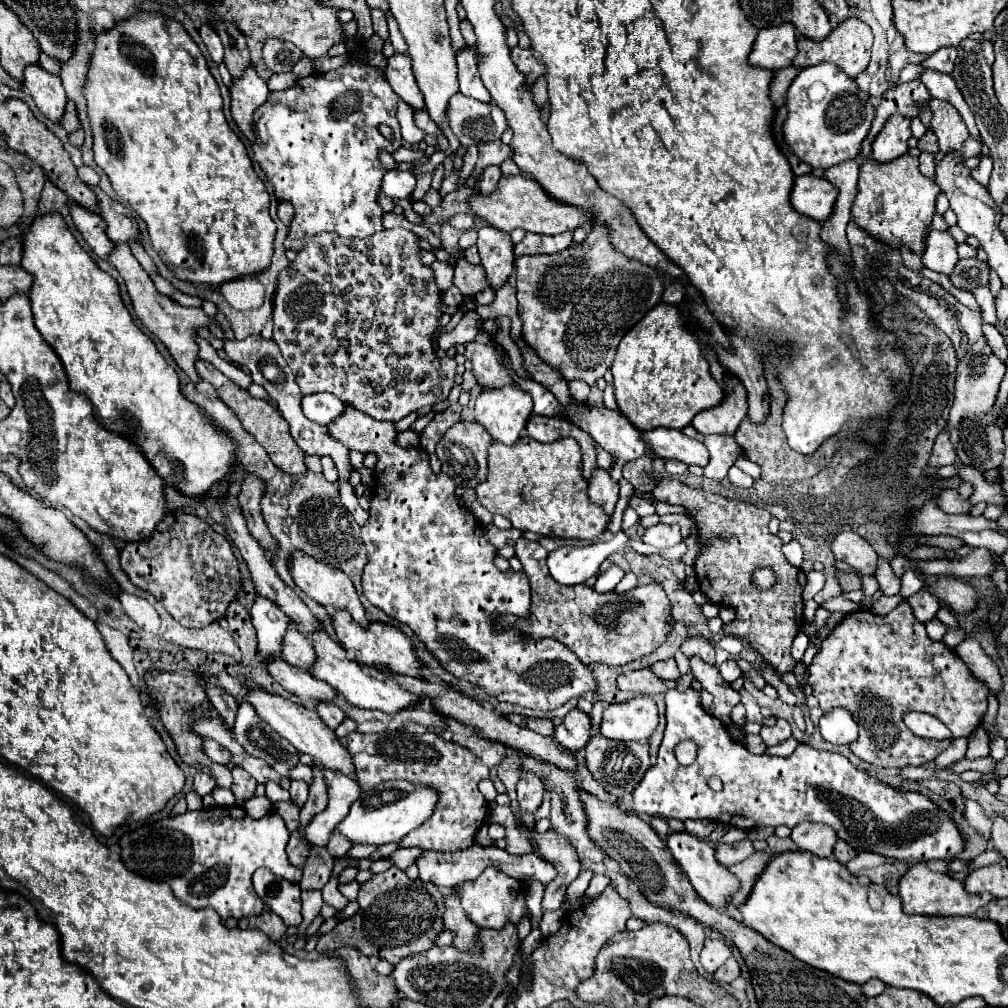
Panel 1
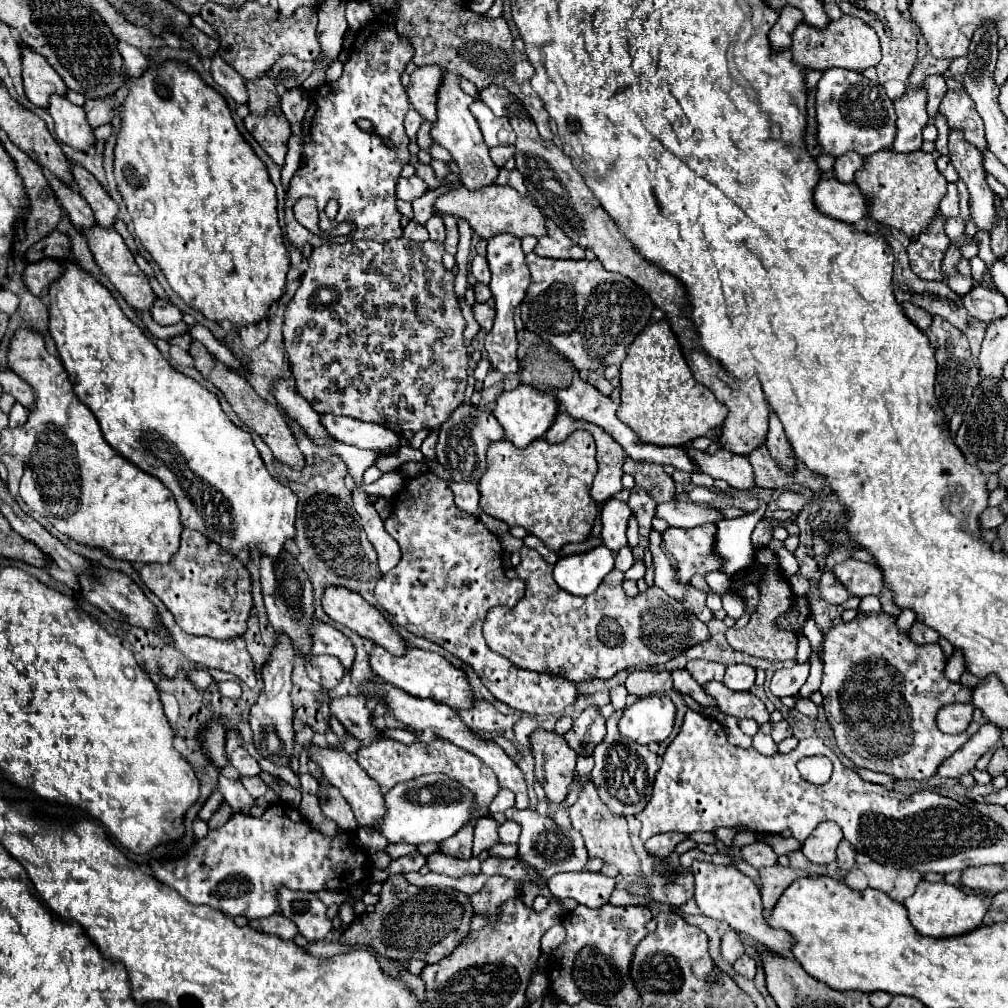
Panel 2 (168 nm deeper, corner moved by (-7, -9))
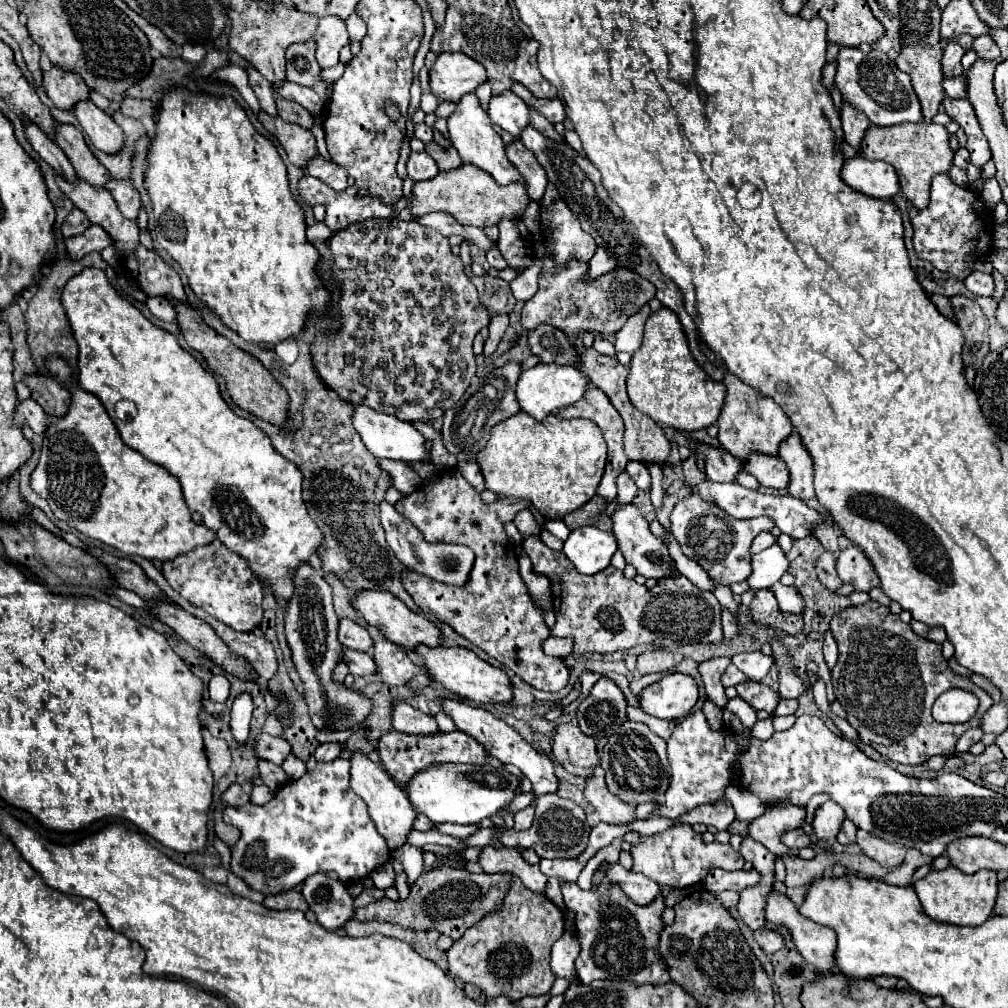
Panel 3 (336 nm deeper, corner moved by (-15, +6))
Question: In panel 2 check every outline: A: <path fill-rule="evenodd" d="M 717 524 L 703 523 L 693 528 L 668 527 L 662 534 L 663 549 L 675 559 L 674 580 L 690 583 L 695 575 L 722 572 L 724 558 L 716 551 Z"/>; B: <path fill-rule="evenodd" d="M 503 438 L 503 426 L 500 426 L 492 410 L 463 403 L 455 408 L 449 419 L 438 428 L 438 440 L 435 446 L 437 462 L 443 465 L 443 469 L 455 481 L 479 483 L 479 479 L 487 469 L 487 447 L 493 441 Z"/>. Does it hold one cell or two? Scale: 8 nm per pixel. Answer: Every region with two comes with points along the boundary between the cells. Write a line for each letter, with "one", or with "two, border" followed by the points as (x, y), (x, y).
A: one
B: one

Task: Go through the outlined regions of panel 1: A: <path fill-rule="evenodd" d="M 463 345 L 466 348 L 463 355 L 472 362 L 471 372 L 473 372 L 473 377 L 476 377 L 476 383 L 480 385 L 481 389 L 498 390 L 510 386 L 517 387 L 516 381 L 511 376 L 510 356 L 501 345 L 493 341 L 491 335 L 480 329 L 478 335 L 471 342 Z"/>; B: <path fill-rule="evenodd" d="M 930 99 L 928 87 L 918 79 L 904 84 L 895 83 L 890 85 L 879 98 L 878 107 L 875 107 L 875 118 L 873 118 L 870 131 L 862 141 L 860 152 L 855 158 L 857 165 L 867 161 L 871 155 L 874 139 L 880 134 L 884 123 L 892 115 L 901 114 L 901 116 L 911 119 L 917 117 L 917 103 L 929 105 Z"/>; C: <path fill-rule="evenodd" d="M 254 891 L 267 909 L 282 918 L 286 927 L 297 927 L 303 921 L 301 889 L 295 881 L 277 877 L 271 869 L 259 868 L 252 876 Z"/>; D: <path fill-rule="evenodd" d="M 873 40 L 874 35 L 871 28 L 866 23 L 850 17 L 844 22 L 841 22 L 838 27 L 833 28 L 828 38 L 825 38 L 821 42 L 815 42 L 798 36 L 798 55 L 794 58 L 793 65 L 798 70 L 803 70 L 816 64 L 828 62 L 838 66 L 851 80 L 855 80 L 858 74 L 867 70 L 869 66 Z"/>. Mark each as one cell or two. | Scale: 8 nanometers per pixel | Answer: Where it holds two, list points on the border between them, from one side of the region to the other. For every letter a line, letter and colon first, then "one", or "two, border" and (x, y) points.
A: one
B: one
C: one
D: one

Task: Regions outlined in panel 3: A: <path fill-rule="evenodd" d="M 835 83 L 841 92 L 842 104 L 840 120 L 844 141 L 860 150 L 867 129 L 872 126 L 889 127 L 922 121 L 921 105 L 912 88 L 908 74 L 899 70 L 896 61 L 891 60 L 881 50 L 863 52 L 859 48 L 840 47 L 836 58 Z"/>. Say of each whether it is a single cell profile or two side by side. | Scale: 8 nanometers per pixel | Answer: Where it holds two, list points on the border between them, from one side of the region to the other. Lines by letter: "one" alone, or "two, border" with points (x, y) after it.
A: two, border (844, 103), (854, 106), (872, 124)

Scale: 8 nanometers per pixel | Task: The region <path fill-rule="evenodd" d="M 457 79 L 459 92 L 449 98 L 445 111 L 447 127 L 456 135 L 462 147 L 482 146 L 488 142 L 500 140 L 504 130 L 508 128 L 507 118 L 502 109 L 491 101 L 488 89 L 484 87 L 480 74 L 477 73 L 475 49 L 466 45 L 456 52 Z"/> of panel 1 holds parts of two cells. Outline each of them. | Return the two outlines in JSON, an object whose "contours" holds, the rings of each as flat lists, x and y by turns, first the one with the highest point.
{"contours":[[[466,45,456,52,457,79,459,81,459,92,464,96,480,100,480,102,491,103,488,89,484,87,480,74,477,73,475,49]],[[460,92,449,98,445,118,462,147,500,140,508,128,506,115,496,103,480,102]]]}

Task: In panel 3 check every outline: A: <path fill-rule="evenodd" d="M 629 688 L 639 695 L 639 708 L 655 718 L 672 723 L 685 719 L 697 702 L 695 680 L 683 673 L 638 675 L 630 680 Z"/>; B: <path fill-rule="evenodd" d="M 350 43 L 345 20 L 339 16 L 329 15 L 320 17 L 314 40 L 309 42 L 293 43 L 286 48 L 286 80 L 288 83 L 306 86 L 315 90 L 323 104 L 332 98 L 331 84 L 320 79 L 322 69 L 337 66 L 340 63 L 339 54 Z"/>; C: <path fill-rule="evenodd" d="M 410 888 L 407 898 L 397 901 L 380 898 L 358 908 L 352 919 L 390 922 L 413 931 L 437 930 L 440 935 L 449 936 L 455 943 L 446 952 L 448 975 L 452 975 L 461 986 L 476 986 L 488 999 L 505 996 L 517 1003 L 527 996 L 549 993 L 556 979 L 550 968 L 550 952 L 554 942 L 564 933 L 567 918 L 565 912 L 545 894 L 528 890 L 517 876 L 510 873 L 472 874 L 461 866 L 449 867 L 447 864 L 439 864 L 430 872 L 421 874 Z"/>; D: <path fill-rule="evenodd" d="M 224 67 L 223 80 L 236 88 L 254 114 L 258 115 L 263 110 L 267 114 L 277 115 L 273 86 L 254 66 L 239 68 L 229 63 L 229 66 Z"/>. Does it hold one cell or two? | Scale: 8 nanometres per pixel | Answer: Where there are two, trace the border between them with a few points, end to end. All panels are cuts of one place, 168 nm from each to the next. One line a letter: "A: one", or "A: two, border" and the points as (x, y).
A: two, border (666, 674), (651, 683), (639, 695)
B: two, border (314, 40), (316, 62), (322, 68)
C: two, border (512, 875), (500, 907), (497, 910), (486, 913), (455, 941)
D: two, border (244, 67), (248, 83), (256, 96), (260, 109)

